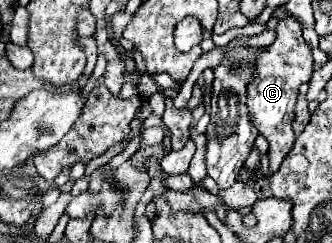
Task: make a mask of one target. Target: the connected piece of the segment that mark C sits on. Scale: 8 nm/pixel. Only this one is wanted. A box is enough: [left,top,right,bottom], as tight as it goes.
[247,20,313,172]

